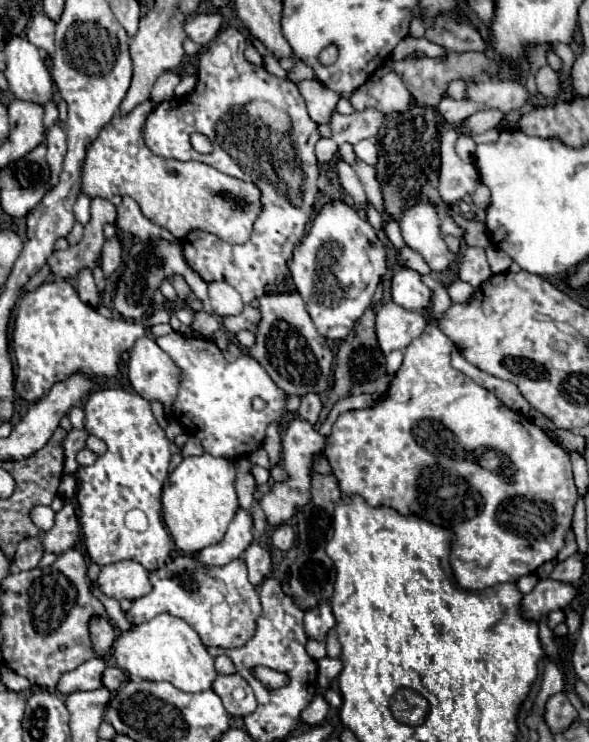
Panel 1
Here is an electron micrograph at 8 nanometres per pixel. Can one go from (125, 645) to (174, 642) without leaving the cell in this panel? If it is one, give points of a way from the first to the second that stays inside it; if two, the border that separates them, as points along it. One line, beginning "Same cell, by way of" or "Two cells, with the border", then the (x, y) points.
Same cell, by way of (151, 648)

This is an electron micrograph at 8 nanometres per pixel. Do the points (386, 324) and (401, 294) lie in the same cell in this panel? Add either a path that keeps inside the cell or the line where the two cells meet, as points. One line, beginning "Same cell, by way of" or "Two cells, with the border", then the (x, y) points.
Two cells, with the border (388, 299), (393, 300), (397, 305), (403, 307), (404, 310), (423, 312)

